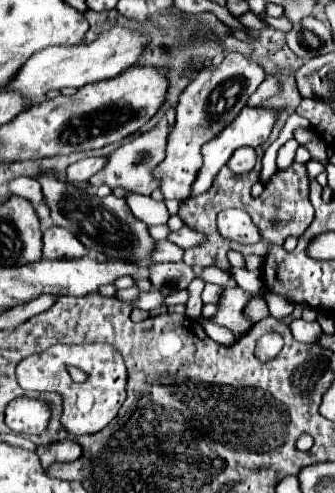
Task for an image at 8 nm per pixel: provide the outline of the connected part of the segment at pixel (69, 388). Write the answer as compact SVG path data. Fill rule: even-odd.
M108 343L54 345L44 353L20 361L16 381L26 391L54 391L62 395L62 425L72 435L92 435L102 431L126 399L126 365L120 351ZM78 367L88 373L86 383L74 383L68 369Z

